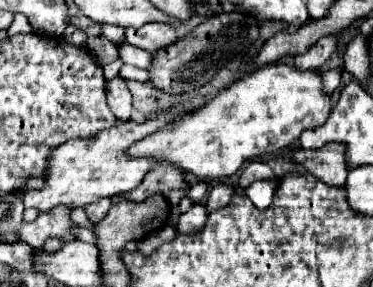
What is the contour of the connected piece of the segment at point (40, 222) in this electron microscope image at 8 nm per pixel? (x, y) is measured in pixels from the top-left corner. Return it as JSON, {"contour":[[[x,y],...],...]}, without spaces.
{"contour":[[[58,206],[58,210],[48,210],[46,214],[40,214],[36,222],[24,222],[18,232],[20,242],[30,244],[32,248],[42,248],[48,238],[60,238],[64,242],[76,240],[78,224],[70,218],[70,212],[70,206]]]}

